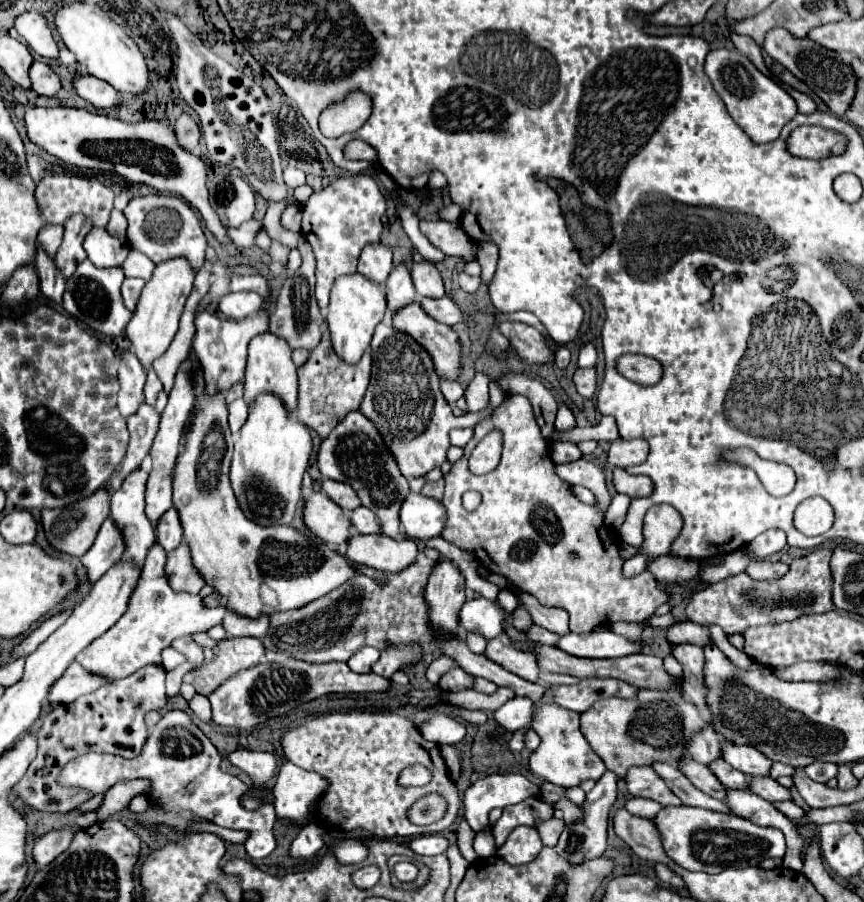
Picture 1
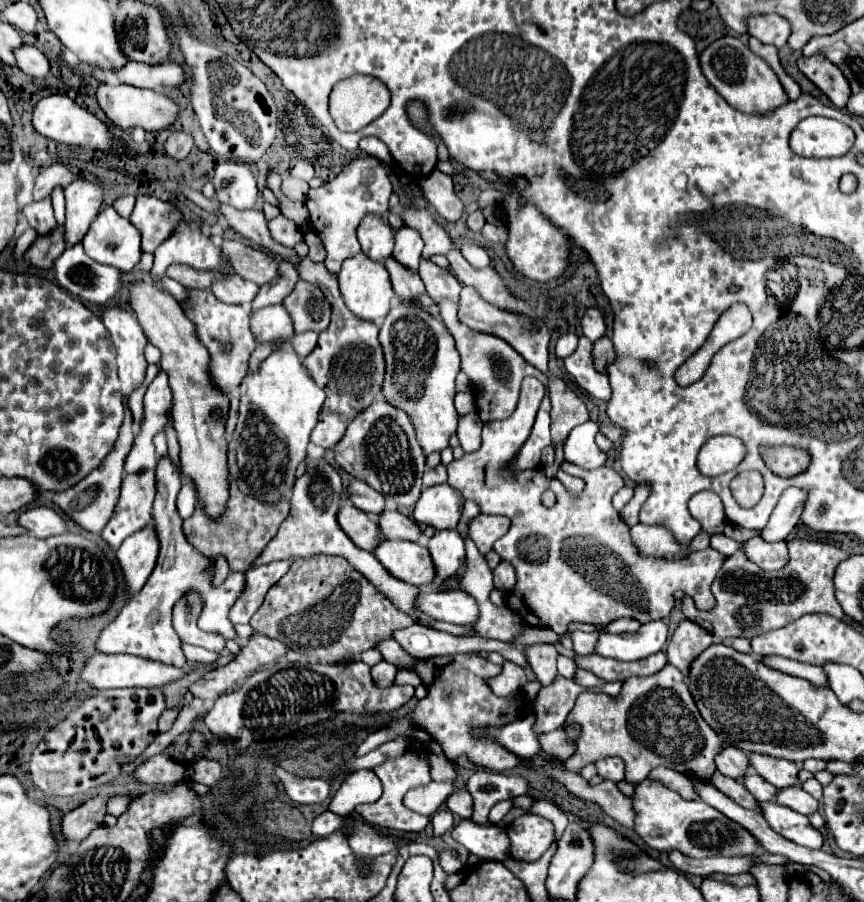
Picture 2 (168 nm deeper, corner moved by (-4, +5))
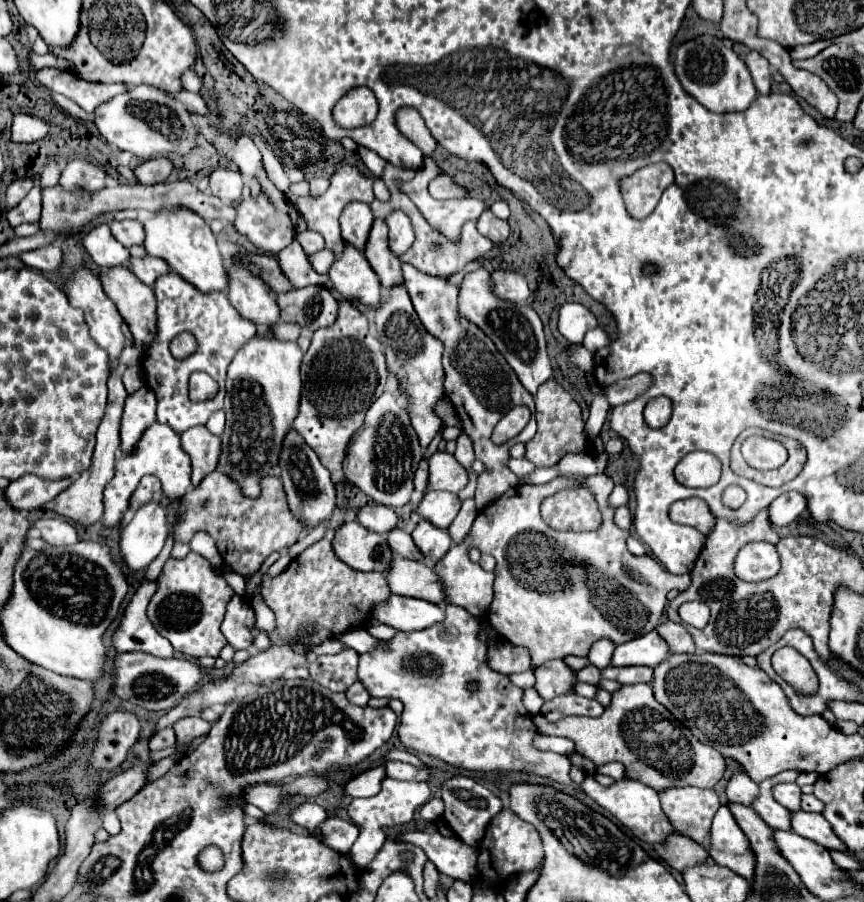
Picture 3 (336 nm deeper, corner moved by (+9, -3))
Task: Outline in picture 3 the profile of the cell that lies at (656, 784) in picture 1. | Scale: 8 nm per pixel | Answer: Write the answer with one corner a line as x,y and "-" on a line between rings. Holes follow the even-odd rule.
672,788
664,790
660,794
662,800
662,810
678,826
678,830
686,830
686,836
692,838
694,842
702,844
708,850
708,834
712,826
712,818
716,810
720,808
720,796
714,790
704,790
704,788

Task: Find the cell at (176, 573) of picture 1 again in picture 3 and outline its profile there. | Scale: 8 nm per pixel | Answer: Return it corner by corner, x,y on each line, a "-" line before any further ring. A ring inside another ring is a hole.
216,470
216,472
208,474
200,482
200,486
196,486
192,492
188,492
184,496
184,500
182,500
182,522
178,522
174,538
182,540
182,542
190,542
190,538
198,530
204,530
216,538
216,546
218,546
226,566
230,566
238,574
254,574
260,570
260,564
264,562
264,558
268,554
272,554
274,550
278,552
278,550
290,548
300,538
304,526
302,526
302,520
294,518
294,514
290,512
286,492
282,488
280,478
276,478
276,476
262,478
262,494
258,498
246,498
242,494
242,490
238,490
238,484
234,480
226,478
226,474

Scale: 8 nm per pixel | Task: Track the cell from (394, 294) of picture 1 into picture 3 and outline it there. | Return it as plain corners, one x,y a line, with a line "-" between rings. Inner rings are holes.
394,210
386,216
386,224
390,228
390,250
396,256
402,256
414,242
414,232
412,232
410,218
406,214

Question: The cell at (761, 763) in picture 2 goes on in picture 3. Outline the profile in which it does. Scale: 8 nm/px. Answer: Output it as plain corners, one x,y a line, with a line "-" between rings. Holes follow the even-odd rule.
778,784
774,786
774,798
784,806
788,808
790,812
798,812
802,806
800,806
800,788
798,784

